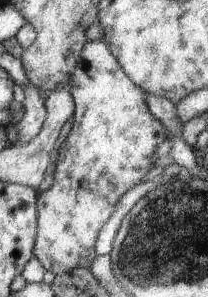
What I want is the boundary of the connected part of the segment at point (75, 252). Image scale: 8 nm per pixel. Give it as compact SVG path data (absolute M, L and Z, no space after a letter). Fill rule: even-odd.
M102 39L88 41L80 60L69 76L75 109L72 128L59 148L53 182L48 190L37 195L37 233L33 246L45 270L55 275L75 268L89 269L96 258L95 242L99 232L112 216L120 197L137 184L143 183L152 163L154 151L168 138L164 125L150 112L147 93L126 76L117 58Z

